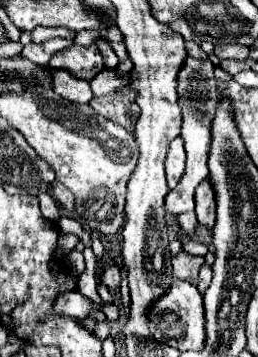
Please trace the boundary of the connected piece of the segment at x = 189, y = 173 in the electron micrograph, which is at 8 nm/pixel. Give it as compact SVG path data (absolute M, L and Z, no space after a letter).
M187 55L181 71L191 69L191 77L193 81L179 81L177 85L177 93L179 93L179 107L181 107L181 137L185 141L185 151L187 151L187 169L181 177L181 181L177 183L177 187L173 191L167 193L165 197L165 209L171 215L181 215L185 211L193 211L195 207L195 187L209 175L209 167L207 167L207 157L209 157L209 147L211 147L211 121L215 117L215 109L217 109L217 79L213 75L215 67L209 59L195 59L191 55Z

